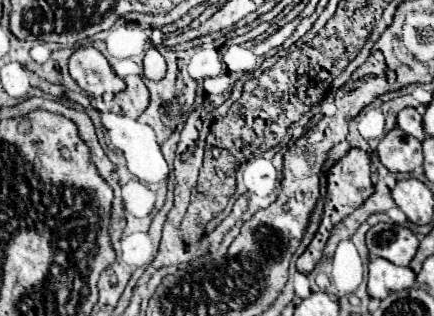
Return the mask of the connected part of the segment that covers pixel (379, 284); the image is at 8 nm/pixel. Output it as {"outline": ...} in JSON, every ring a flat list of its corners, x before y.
{"outline":[[372,259,368,269,368,295,372,299,384,299,394,291,410,289,416,279,410,267,398,267,386,259]]}

